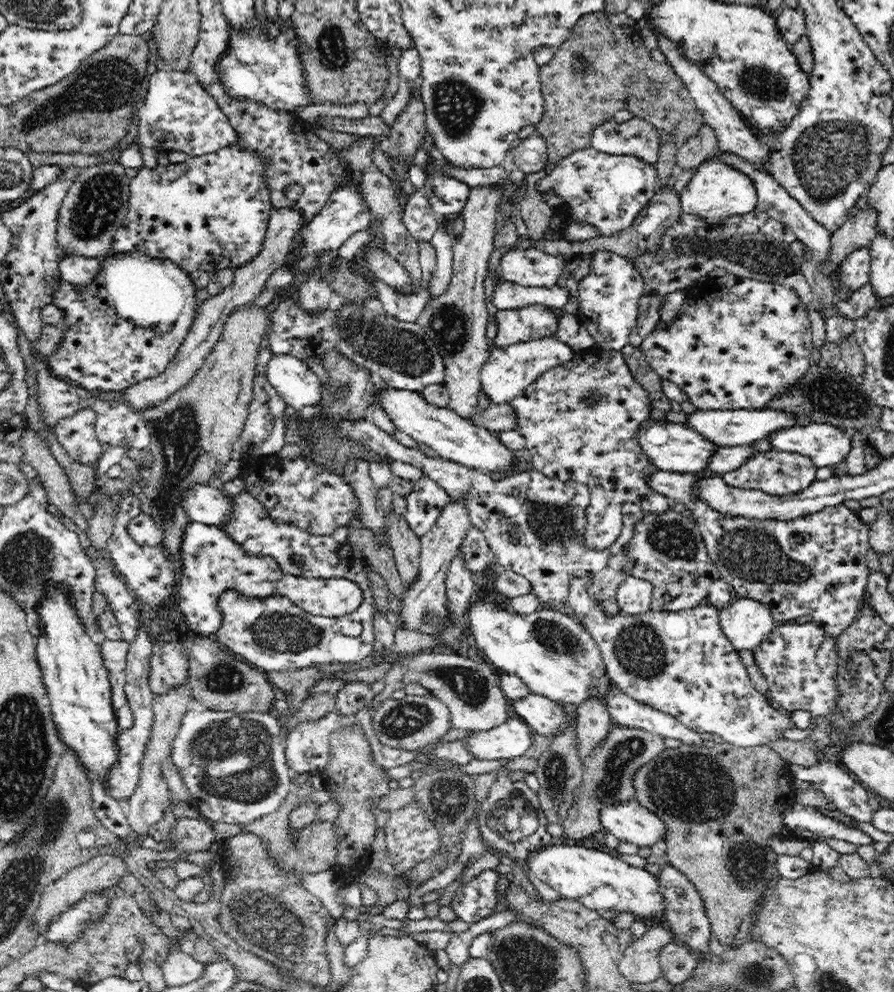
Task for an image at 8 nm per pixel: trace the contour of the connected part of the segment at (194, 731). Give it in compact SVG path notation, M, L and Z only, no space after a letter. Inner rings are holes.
M186 712L178 732L171 742L169 757L179 768L192 800L198 800L202 818L226 824L248 824L274 812L284 804L290 793L291 777L285 745L282 742L281 724L270 714L262 712Z

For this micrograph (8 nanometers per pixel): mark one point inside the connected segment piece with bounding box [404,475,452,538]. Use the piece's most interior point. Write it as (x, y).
(427, 499)

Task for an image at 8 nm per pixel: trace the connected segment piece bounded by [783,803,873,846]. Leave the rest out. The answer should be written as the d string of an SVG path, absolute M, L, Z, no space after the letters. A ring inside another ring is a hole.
M794 804L783 813L786 827L807 840L816 840L820 836L834 837L858 845L873 845L873 840L859 829L847 827L835 819L826 817L814 807Z

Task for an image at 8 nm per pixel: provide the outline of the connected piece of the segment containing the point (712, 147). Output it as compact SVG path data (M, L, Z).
M704 123L696 136L686 141L684 147L678 147L676 168L694 171L705 159L714 155L716 150L716 136L713 136L712 128Z

